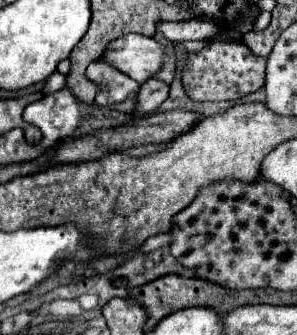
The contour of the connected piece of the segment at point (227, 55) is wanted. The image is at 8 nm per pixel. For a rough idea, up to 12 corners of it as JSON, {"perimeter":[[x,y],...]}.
{"perimeter":[[212,40],[188,54],[192,100],[238,100],[264,86],[266,58]]}

